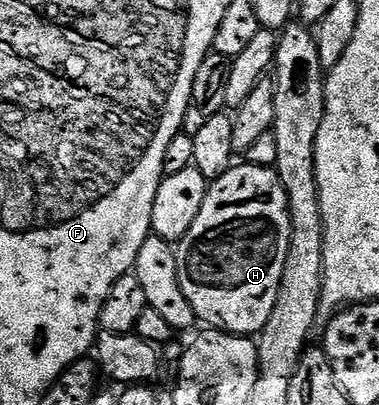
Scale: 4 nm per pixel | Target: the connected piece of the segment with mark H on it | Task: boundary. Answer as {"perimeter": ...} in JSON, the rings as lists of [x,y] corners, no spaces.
{"perimeter":[[[236,163],[226,175],[211,182],[206,199],[202,199],[198,219],[190,223],[190,231],[186,231],[175,251],[182,293],[190,299],[197,318],[208,324],[205,326],[237,335],[259,334],[266,327],[266,319],[270,319],[270,311],[274,311],[286,255],[290,251],[290,211],[286,191],[275,168]]]}

